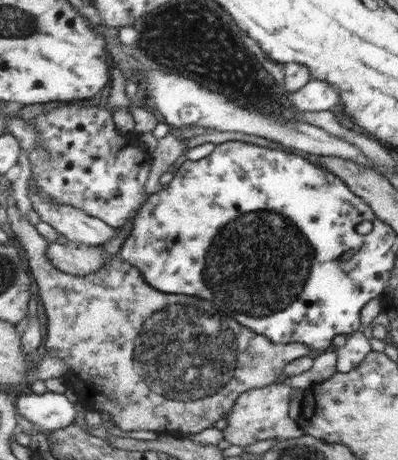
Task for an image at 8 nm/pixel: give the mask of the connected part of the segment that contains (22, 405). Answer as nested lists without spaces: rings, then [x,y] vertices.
[[[44,392],[43,394],[23,394],[16,403],[17,417],[20,415],[42,431],[54,433],[74,423],[76,402],[70,401],[64,392]]]

